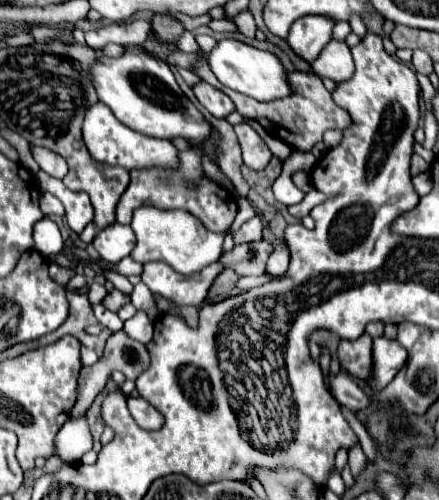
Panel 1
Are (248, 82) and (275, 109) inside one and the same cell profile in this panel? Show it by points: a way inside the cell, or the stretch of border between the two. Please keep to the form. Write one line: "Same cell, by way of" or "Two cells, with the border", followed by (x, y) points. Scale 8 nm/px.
Two cells, with the border (207, 56), (210, 70), (212, 70), (216, 78), (224, 86), (259, 101), (277, 100), (293, 94), (292, 85), (289, 85), (287, 74)

